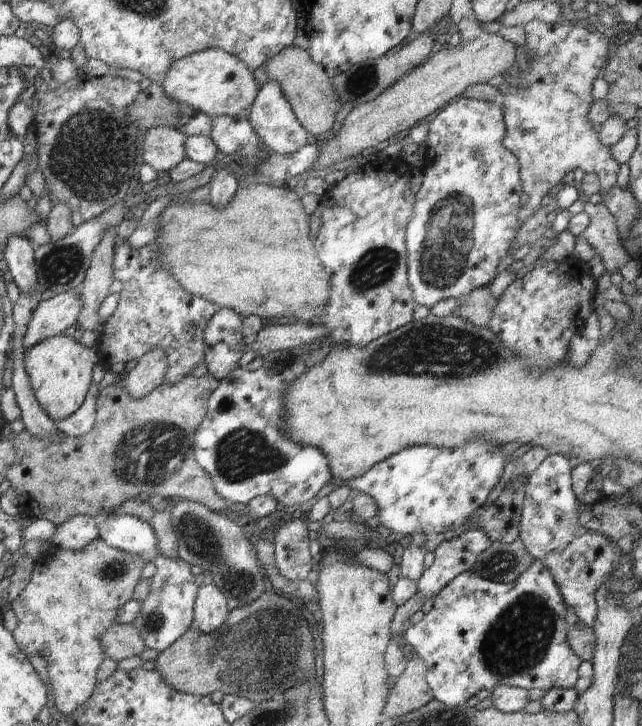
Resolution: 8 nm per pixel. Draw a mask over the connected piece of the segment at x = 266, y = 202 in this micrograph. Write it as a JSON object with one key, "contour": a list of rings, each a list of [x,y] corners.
{"contour":[[[249,184],[245,187],[239,187],[229,205],[224,209],[216,209],[210,202],[208,203],[176,203],[166,207],[160,217],[162,234],[155,240],[158,244],[159,259],[161,265],[172,273],[172,276],[185,288],[190,294],[205,298],[219,307],[228,307],[235,310],[240,316],[247,317],[256,314],[260,318],[269,318],[272,323],[286,321],[288,318],[296,318],[298,321],[318,322],[323,306],[328,302],[331,286],[329,279],[331,274],[321,265],[315,249],[315,239],[311,235],[310,215],[304,211],[301,203],[301,197],[294,190],[284,188],[282,185],[263,185]]]}

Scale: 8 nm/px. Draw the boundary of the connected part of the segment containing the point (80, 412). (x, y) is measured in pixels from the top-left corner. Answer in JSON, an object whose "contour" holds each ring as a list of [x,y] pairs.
{"contour":[[[99,384],[90,386],[83,403],[74,414],[65,419],[54,421],[58,431],[62,431],[71,437],[84,436],[93,426],[96,420],[96,403]]]}

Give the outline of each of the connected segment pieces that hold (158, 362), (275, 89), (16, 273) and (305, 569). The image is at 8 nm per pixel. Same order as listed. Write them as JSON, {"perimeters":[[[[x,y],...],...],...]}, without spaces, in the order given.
{"perimeters":[[[[162,349],[149,350],[139,363],[120,382],[130,396],[141,399],[150,391],[164,384],[167,373],[167,354]]],[[[272,79],[268,80],[258,91],[248,121],[261,140],[268,146],[270,152],[292,154],[313,141],[309,132],[295,117],[293,108],[284,96],[279,84]]],[[[18,235],[9,236],[3,248],[3,258],[21,293],[28,294],[39,288],[34,249],[35,246],[28,238]]],[[[299,514],[291,516],[290,520],[275,532],[272,542],[280,574],[291,581],[312,579],[316,570],[309,550],[313,536],[306,529],[306,524],[299,519]]]]}

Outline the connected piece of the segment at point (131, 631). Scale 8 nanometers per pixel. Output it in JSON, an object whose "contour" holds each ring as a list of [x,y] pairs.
{"contour":[[[114,623],[101,638],[105,655],[117,663],[124,658],[138,656],[146,645],[133,624]]]}

